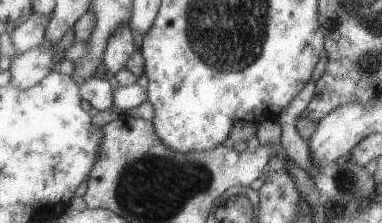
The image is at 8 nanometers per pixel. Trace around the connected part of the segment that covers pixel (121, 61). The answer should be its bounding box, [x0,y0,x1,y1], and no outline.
[103,25,134,74]

